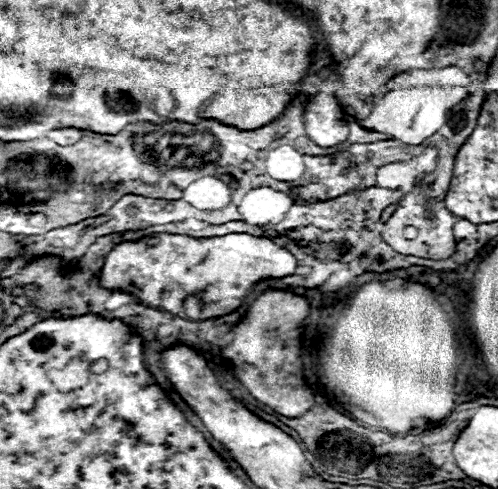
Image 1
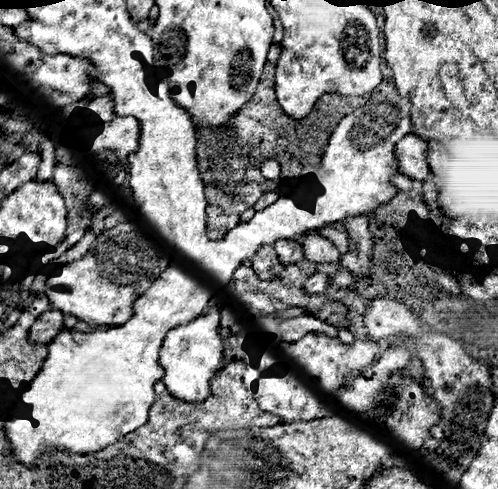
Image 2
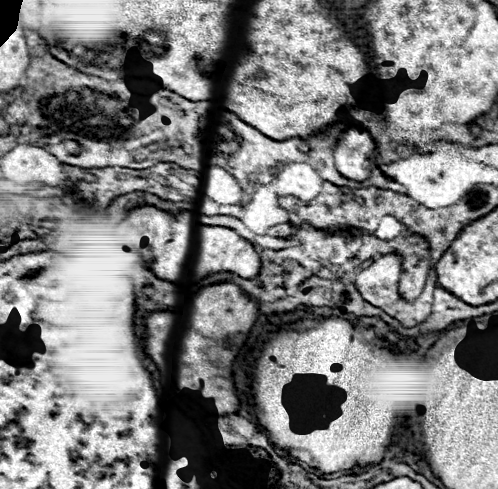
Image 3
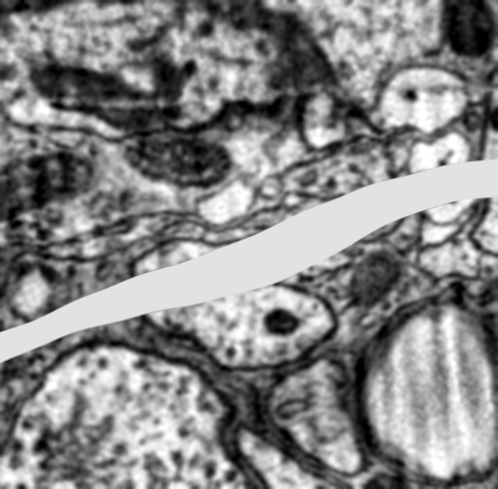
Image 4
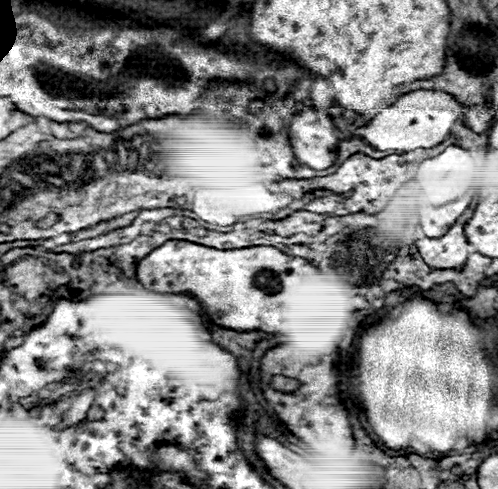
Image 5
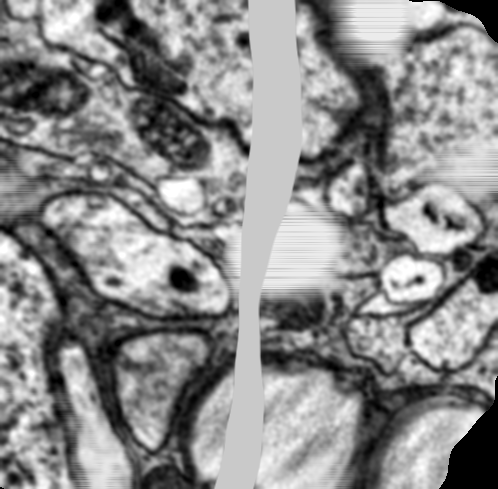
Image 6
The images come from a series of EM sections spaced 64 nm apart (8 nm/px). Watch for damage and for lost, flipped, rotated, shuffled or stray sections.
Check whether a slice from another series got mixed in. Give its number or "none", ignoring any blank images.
2

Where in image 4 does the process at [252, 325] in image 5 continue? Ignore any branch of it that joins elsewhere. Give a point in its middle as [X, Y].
[272, 327]

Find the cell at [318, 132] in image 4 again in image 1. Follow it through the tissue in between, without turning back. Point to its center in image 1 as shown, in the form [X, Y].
[325, 124]

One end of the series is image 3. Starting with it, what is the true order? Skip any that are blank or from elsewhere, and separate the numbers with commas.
3, 1, 6, 4, 5

